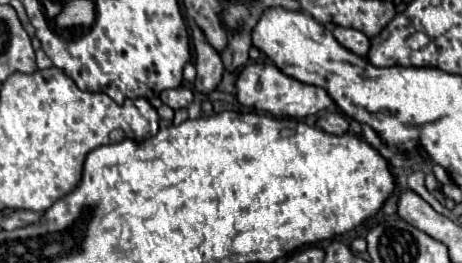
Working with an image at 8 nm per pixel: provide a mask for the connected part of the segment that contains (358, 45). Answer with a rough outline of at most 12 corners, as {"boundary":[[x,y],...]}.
{"boundary":[[336,27],[336,41],[356,55],[366,55],[370,39],[356,29]]}

